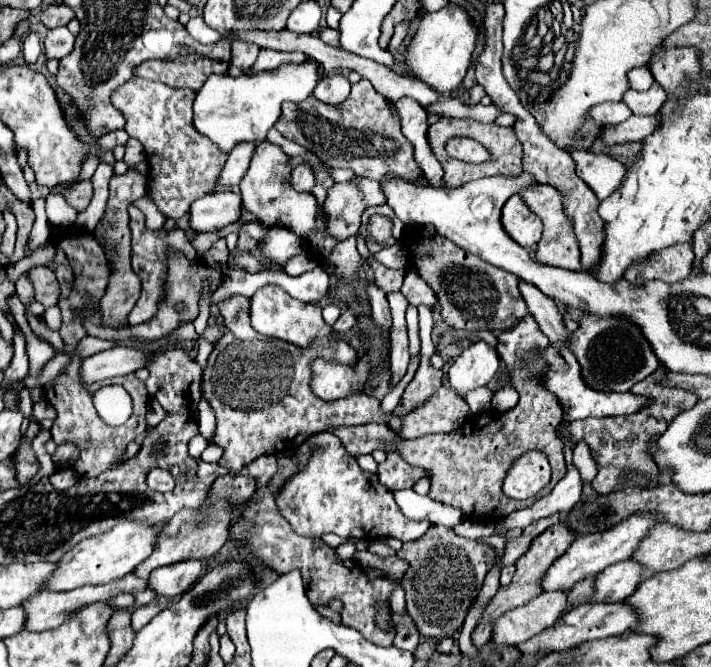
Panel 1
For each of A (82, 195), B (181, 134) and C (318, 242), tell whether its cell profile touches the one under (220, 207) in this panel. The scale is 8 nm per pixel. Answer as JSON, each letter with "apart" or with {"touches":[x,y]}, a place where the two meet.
{"A":"apart","B":{"touches":[200,198]},"C":{"touches":[241,202]}}

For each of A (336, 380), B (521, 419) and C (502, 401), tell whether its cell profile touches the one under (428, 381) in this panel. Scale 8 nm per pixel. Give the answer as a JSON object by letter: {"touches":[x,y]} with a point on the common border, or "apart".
{"A":"apart","B":{"touches":[390,430]},"C":"apart"}

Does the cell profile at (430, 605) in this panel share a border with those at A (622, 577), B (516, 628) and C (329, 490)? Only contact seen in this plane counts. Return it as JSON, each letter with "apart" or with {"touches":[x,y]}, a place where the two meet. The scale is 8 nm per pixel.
{"A":"apart","B":"apart","C":{"touches":[417,538]}}

